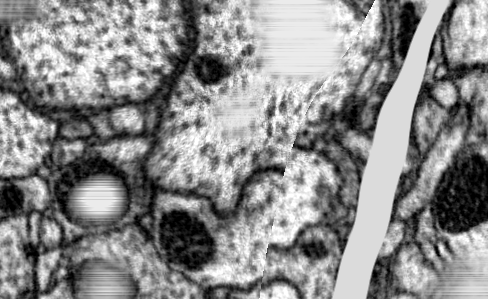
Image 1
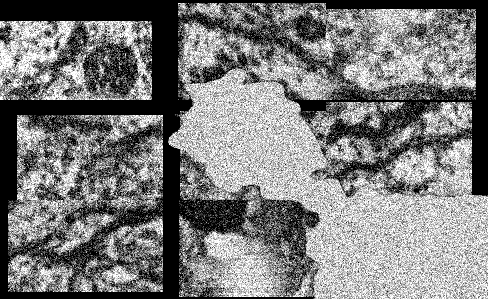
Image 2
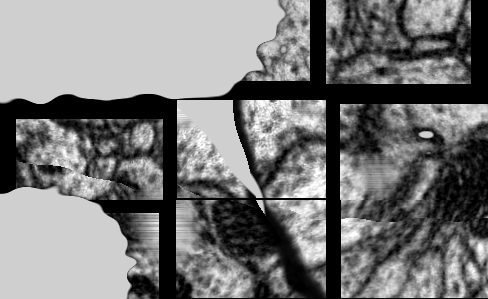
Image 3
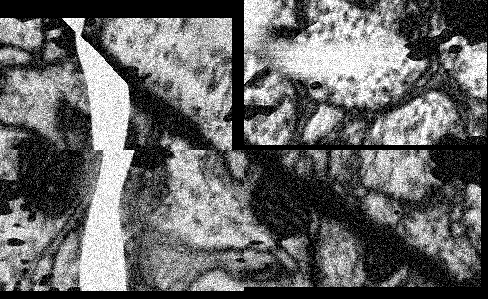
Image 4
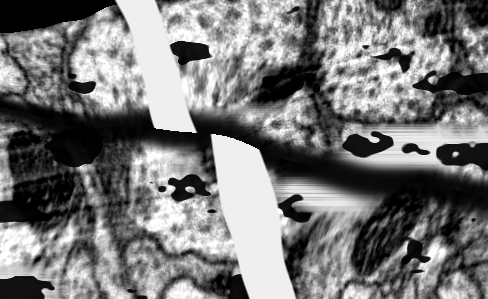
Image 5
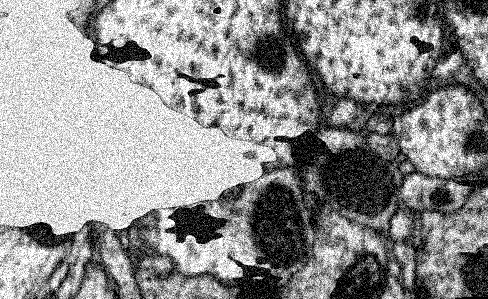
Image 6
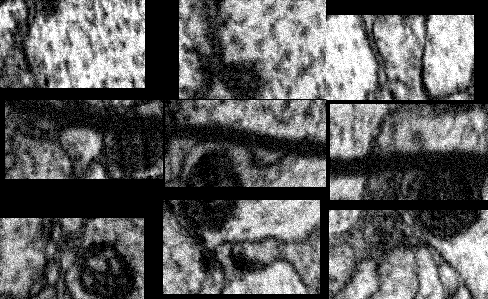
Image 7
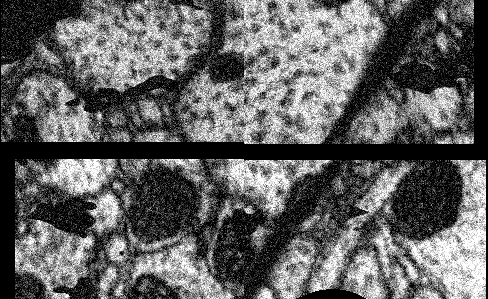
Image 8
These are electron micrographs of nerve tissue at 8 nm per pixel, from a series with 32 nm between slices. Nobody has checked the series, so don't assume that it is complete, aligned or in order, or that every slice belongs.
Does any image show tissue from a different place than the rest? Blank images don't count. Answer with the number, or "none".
2

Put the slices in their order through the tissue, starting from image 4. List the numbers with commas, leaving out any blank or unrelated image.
4, 7, 3, 5, 8, 6, 1

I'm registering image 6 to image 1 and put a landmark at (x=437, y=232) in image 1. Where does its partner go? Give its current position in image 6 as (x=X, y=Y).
(x=68, y=246)

